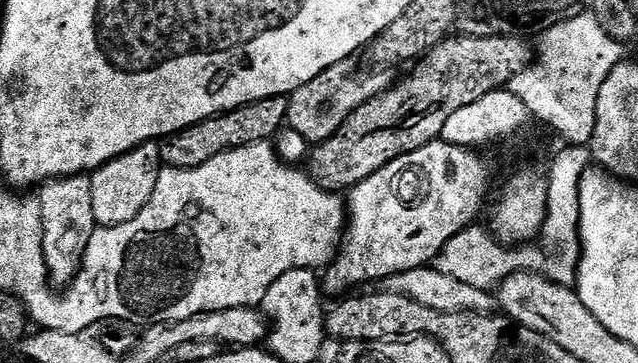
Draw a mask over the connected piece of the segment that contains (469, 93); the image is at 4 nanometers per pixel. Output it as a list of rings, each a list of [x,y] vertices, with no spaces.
[[[452,35],[445,38],[437,47],[433,47],[414,66],[415,70],[404,81],[396,80],[390,89],[381,95],[369,99],[336,133],[329,139],[318,142],[309,153],[309,176],[328,191],[350,191],[357,183],[369,179],[381,167],[393,163],[401,155],[409,155],[430,141],[442,138],[445,122],[461,107],[469,107],[469,103],[477,103],[481,95],[489,95],[498,89],[507,89],[511,80],[519,73],[527,70],[533,60],[533,49],[526,45],[524,38],[519,35],[509,37],[464,37]]]

